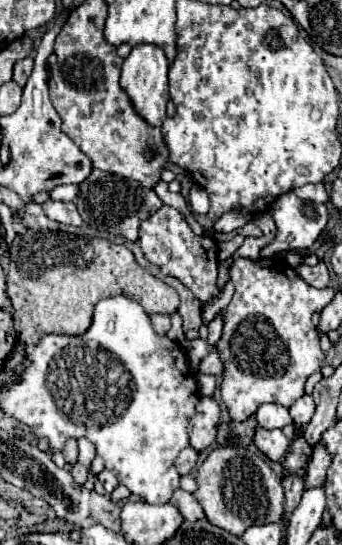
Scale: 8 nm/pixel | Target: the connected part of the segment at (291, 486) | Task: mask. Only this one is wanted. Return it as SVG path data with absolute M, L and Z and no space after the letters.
M288 476L288 478L282 480L282 486L284 486L284 498L286 498L282 524L288 526L290 514L294 512L294 508L298 506L298 502L300 502L300 498L302 498L302 492L304 492L304 480L298 478L298 476Z

